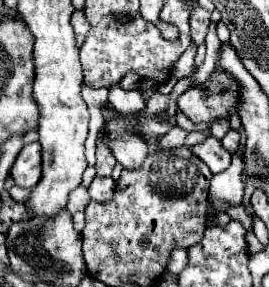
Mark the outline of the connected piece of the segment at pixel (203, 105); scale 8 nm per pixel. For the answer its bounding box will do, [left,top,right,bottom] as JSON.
[177,71,239,123]

